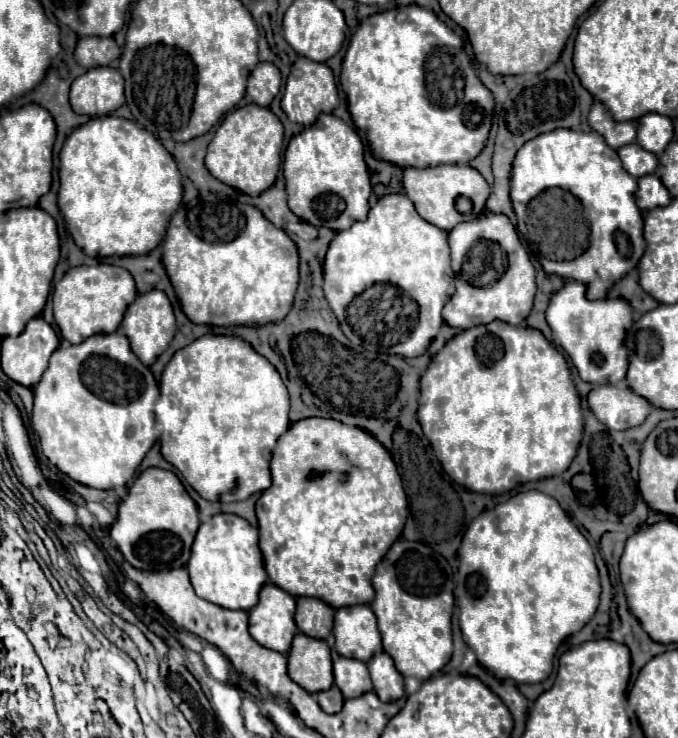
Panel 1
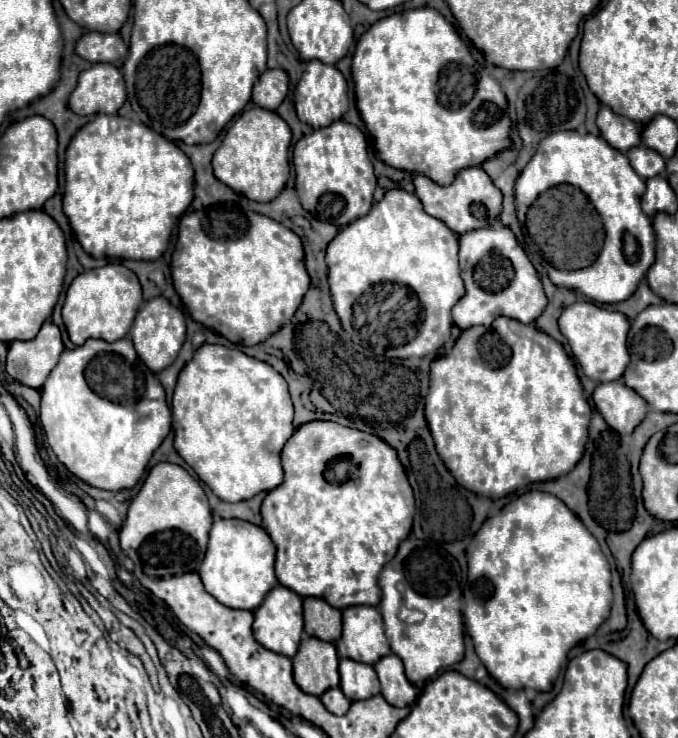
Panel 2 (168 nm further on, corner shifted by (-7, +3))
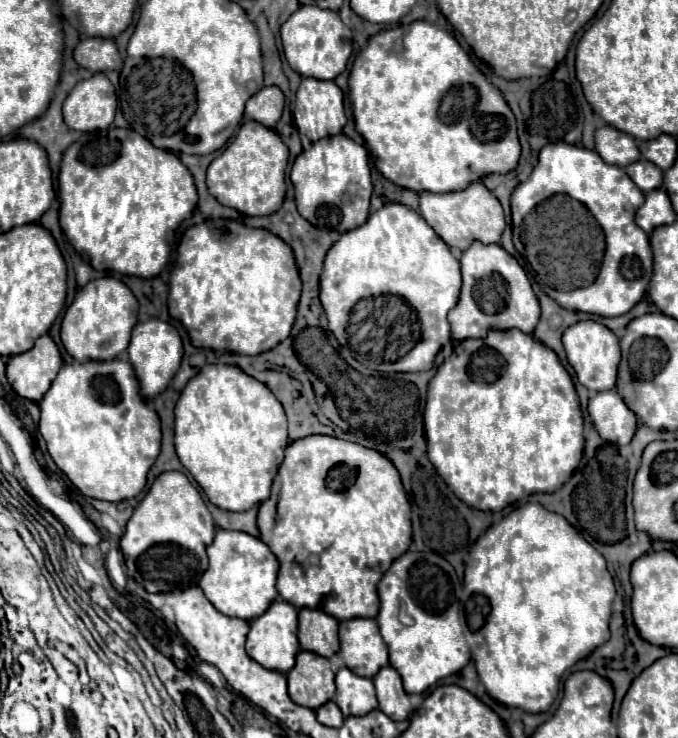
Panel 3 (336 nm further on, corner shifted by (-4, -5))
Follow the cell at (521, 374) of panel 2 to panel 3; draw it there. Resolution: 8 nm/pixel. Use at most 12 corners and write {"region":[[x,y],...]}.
{"region":[[520,329],[428,385],[430,463],[502,511],[584,451],[568,371]]}

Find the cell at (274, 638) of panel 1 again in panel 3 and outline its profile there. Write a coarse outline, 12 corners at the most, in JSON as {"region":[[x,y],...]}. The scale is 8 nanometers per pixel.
{"region":[[276,599],[250,621],[246,651],[288,673],[300,651],[298,611]]}

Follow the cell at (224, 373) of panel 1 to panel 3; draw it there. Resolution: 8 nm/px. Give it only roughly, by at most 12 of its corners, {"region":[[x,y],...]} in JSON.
{"region":[[204,365],[174,443],[210,503],[270,495],[284,407],[232,365]]}

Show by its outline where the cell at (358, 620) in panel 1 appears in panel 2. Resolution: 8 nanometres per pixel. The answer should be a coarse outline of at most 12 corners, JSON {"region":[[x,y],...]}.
{"region":[[343,609],[340,659],[377,663],[391,649],[379,609]]}

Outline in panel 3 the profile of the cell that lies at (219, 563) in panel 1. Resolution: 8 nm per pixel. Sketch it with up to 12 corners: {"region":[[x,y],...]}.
{"region":[[218,529],[200,579],[224,615],[252,621],[276,599],[278,559]]}

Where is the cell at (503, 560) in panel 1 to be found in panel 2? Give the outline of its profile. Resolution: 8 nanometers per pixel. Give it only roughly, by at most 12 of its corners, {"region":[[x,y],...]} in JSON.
{"region":[[527,491],[469,543],[493,679],[549,691],[611,609],[597,539]]}

